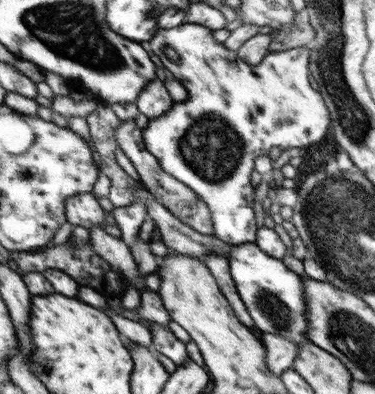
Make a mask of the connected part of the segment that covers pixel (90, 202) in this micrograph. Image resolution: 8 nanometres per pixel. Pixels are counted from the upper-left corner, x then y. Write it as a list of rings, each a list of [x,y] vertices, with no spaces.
[[[80,193],[70,197],[66,203],[66,212],[68,221],[78,230],[88,231],[91,227],[101,228],[105,219],[99,201],[92,193]]]

